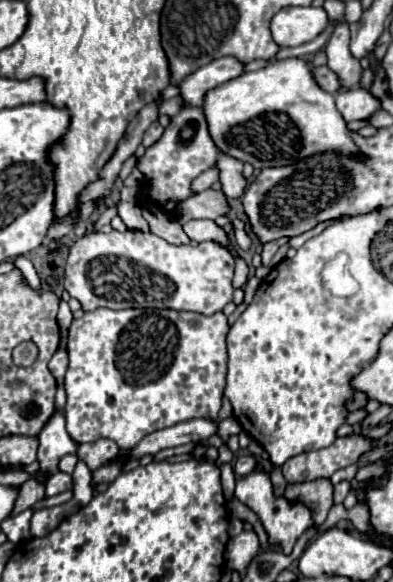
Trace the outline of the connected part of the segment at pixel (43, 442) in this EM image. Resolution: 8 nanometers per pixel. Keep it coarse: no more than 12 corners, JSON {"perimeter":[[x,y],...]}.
{"perimeter":[[64,410],[38,434],[40,472],[52,476],[78,444],[64,426]]}

